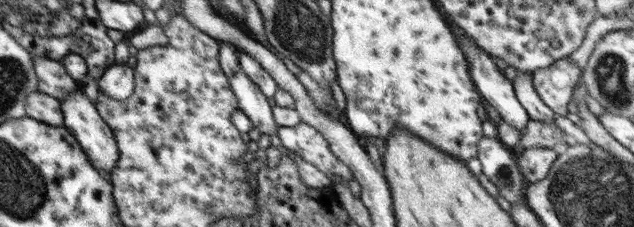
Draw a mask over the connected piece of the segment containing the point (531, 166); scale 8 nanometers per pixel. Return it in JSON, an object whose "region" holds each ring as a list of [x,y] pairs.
{"region":[[[545,147],[524,149],[517,153],[517,163],[526,183],[535,183],[548,176],[558,154]]]}

